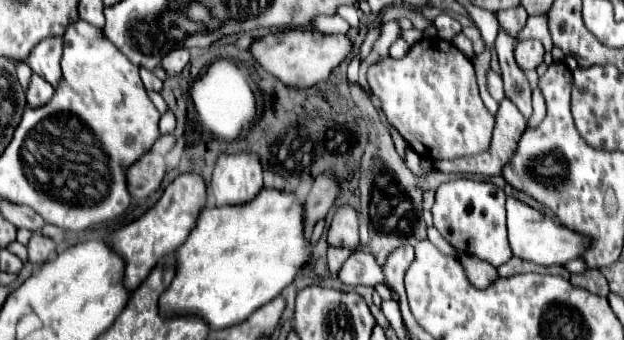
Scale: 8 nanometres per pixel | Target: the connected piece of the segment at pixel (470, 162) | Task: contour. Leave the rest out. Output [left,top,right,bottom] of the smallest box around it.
[435,98,525,176]

